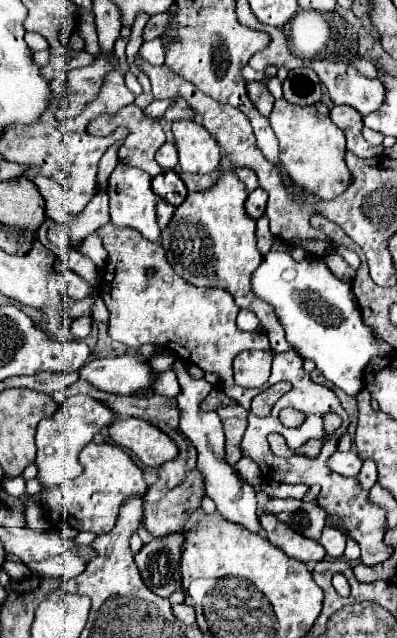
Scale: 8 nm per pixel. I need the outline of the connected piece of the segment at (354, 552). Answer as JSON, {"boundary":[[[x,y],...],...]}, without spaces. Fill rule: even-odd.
{"boundary":[[[340,529],[340,531],[346,537],[346,551],[344,551],[344,555],[348,559],[352,559],[352,561],[358,561],[360,559],[360,547],[358,547],[358,543],[354,539],[350,539],[350,533],[346,533],[346,529]]]}

